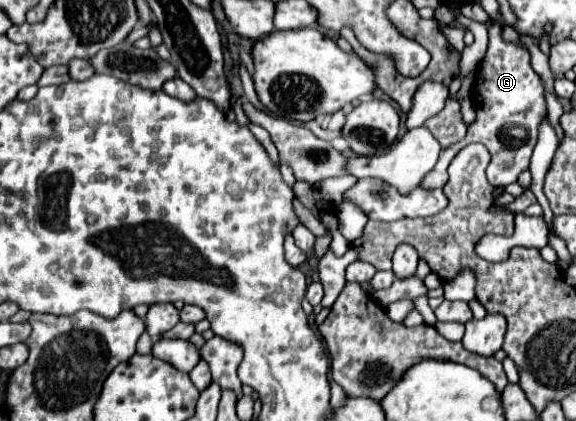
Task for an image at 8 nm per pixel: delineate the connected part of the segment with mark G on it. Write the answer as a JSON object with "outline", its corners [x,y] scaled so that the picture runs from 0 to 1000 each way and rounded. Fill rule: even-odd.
{"outline":[[[870,59],[849,64],[849,116],[828,159],[821,207],[821,245],[828,278],[814,297],[804,335],[780,344],[766,359],[759,392],[748,401],[748,411],[741,411],[741,420],[731,435],[738,449],[769,444],[776,435],[780,387],[814,340],[839,340],[852,363],[845,425],[856,444],[877,444],[884,435],[894,435],[901,411],[918,392],[918,368],[932,340],[932,302],[950,268],[943,207],[936,178],[918,150],[918,121],[898,102],[877,97],[870,78]]]}

